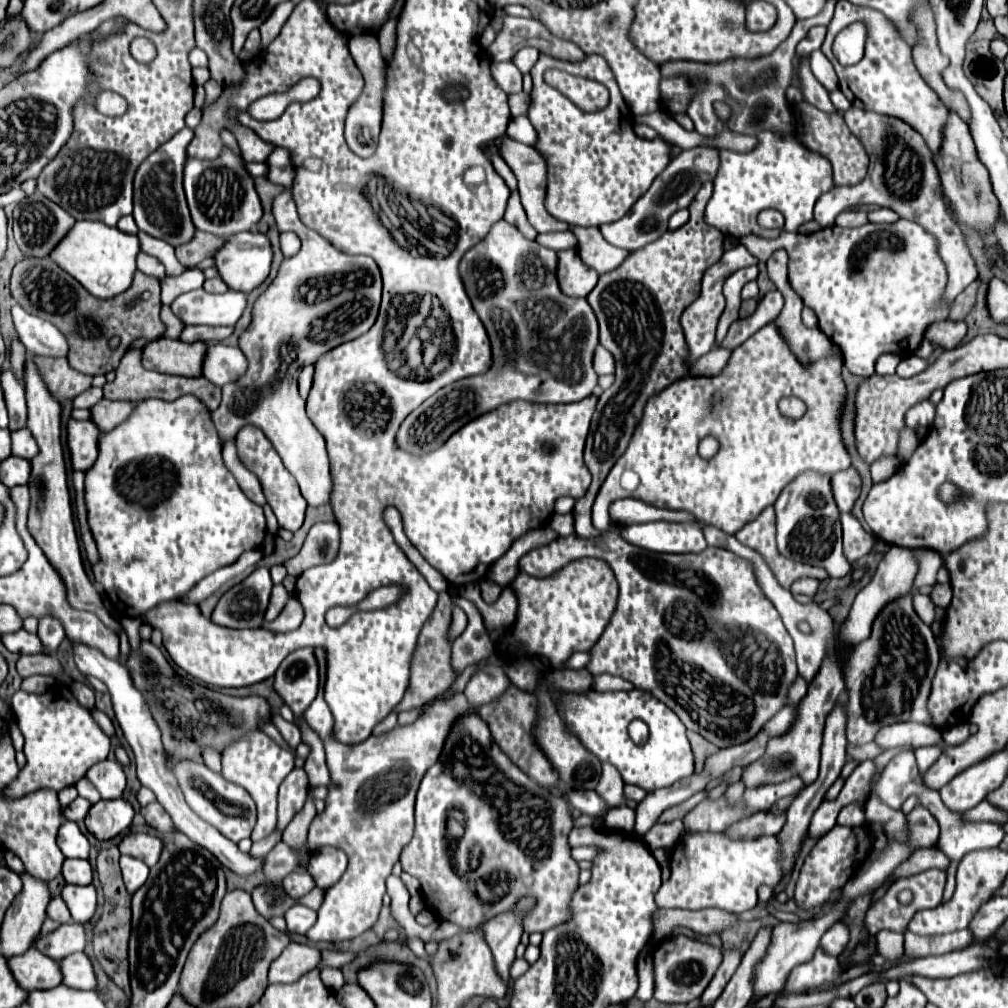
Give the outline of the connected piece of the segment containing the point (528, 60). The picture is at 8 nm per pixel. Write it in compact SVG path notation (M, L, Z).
M523 47L523 49L515 55L513 63L519 67L519 71L521 71L521 73L529 73L529 71L531 71L531 67L535 65L537 57L539 57L539 51L537 51L535 47Z

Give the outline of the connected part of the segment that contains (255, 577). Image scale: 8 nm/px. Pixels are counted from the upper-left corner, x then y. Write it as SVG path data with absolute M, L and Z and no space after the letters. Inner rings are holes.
M257 567L217 603L211 621L223 627L259 627L269 605L273 581L267 567Z

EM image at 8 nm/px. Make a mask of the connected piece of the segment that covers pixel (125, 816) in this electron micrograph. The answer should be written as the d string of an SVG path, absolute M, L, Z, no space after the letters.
M123 797L111 801L99 801L89 809L85 817L85 827L97 839L113 839L131 825L133 817L135 809Z

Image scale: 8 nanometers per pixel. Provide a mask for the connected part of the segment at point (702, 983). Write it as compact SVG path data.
M673 935L657 945L657 949L653 951L653 961L655 961L653 997L661 1003L689 1003L693 999L699 999L701 993L707 989L709 981L713 979L717 967L723 961L723 949L685 935Z

